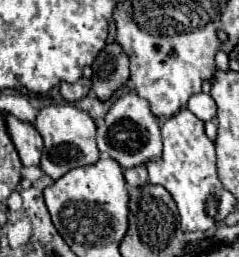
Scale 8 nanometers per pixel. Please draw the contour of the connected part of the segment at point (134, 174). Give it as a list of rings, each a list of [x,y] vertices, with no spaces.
[[[134,166],[134,168],[124,168],[124,178],[130,186],[144,186],[148,180],[146,166]]]

